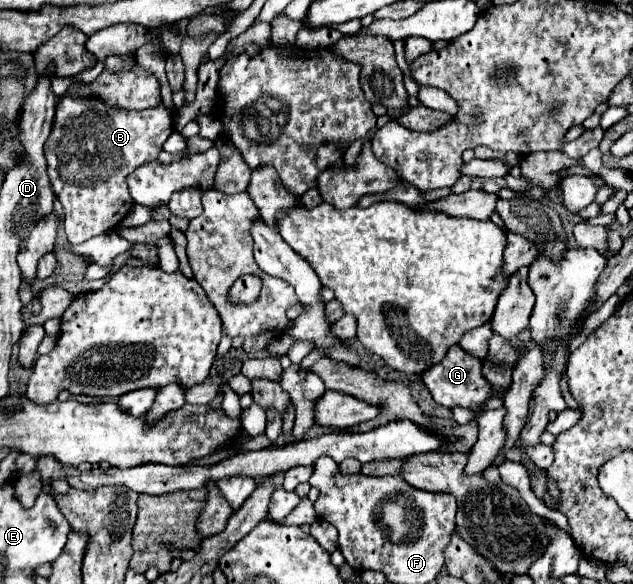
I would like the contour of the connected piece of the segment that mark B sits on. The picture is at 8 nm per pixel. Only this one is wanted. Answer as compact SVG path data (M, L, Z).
M69 96L59 100L45 156L55 196L65 210L63 226L71 244L105 234L127 216L133 200L125 178L137 166L157 160L171 132L173 110L163 104L147 112L115 112L97 100L71 100Z

